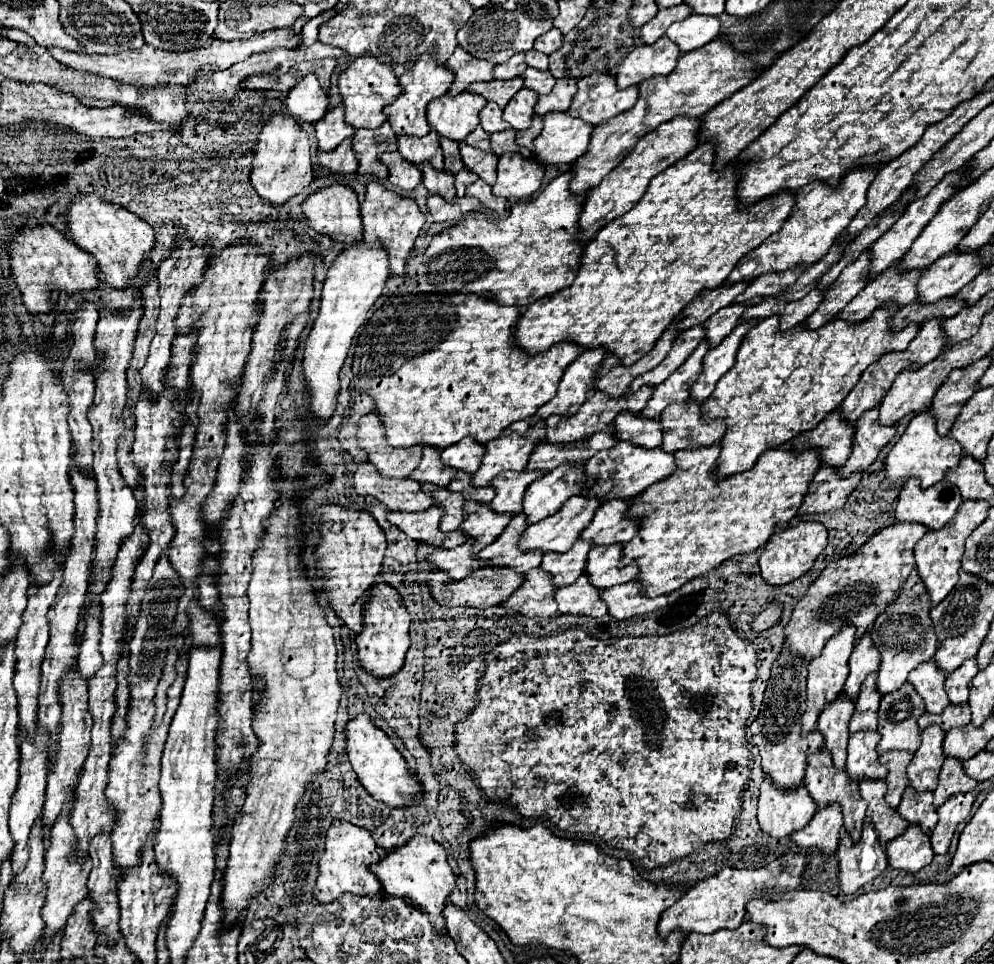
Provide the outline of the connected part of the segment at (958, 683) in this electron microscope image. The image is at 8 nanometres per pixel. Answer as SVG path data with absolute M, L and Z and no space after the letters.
M970 658L960 668L956 668L954 672L948 674L946 692L948 692L948 698L952 704L968 702L968 684L976 676L976 672L978 672L976 658Z

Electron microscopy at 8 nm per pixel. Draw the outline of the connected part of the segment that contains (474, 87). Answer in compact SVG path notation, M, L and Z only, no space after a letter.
M512 78L512 80L492 80L492 82L478 82L478 84L470 84L468 92L480 94L486 100L496 102L500 108L506 108L506 104L510 102L510 98L522 90L524 86L524 78Z

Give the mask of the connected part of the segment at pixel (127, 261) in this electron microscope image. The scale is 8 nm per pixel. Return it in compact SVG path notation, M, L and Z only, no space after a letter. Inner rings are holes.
M94 194L78 196L72 200L72 204L68 206L66 226L70 228L74 242L96 258L100 274L114 288L128 286L128 280L136 276L144 256L152 250L152 244L154 244L154 232L142 218Z

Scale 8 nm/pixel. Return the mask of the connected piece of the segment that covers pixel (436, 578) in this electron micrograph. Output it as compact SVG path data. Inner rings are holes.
M482 567L475 570L470 576L466 576L466 580L454 582L454 580L450 580L450 576L446 576L446 572L428 572L424 578L424 584L428 584L432 598L440 606L488 608L488 606L502 604L502 600L506 600L506 596L510 596L518 588L518 584L522 584L522 574L514 574L510 568ZM478 576L489 578L478 578Z

